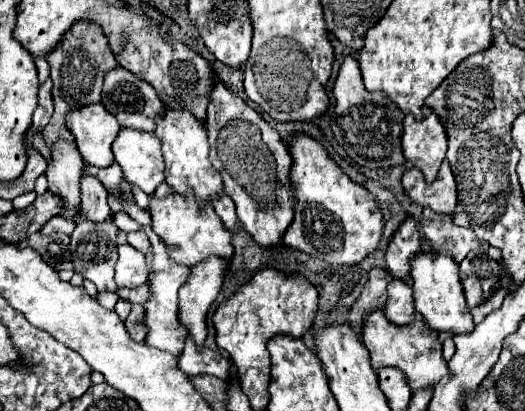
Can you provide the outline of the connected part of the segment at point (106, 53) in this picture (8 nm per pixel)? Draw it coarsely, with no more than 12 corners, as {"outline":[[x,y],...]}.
{"outline":[[76,22],[46,56],[48,148],[74,142],[66,114],[102,102],[118,66],[98,24]]}

